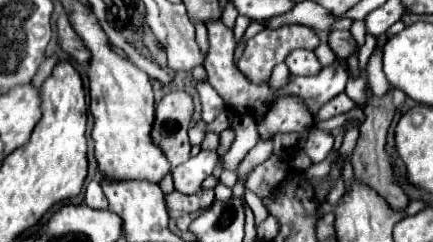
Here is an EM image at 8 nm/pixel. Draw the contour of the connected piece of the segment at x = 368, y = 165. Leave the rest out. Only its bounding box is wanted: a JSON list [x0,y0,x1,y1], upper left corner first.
[353,94,409,212]

